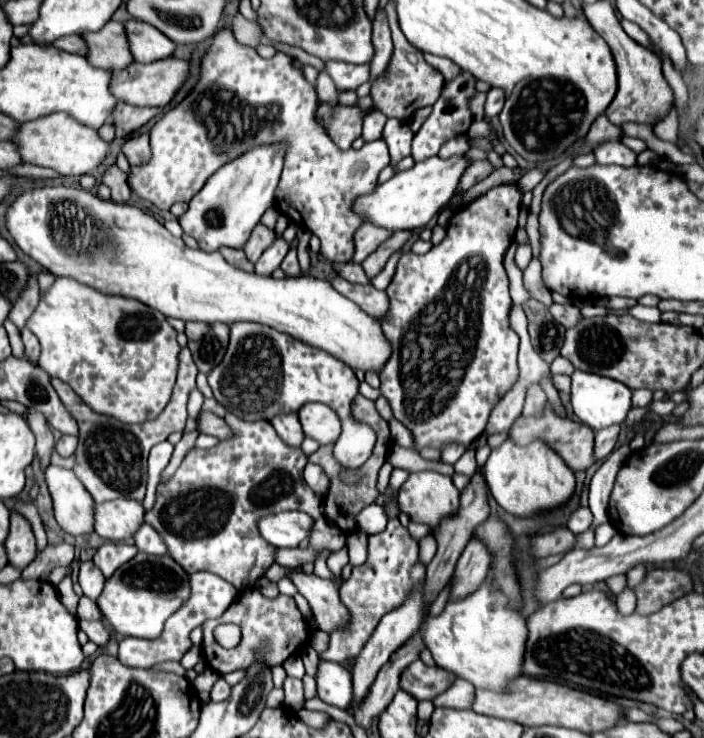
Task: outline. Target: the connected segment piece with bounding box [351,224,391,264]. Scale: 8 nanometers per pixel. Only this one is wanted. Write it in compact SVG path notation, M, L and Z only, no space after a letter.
M363 224L357 228L355 232L355 252L353 252L353 258L351 262L353 264L361 264L383 240L387 240L391 236L389 230L383 230L383 228L375 228L373 224Z

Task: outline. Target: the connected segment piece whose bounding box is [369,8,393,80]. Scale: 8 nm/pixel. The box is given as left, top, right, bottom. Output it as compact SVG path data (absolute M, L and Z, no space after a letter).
M377 10L375 22L373 22L373 46L375 46L375 56L369 62L371 66L371 80L375 80L377 76L381 76L391 60L391 52L393 52L393 42L391 42L391 32L389 32L389 24L383 16L383 10Z

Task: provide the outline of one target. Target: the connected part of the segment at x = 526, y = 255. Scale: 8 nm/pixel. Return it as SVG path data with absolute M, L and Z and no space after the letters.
M521 244L521 246L517 248L517 254L515 254L515 262L517 262L517 266L519 266L521 270L525 270L525 268L527 268L527 264L531 262L531 259L531 248L529 248L529 246L525 246L525 244Z

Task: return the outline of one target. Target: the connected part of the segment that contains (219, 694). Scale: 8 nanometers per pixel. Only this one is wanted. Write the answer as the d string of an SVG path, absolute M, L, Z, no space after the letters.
M221 676L215 684L213 684L213 688L211 688L211 700L213 702L223 702L223 700L227 700L229 698L229 694L231 694L231 686L225 682L225 678Z

